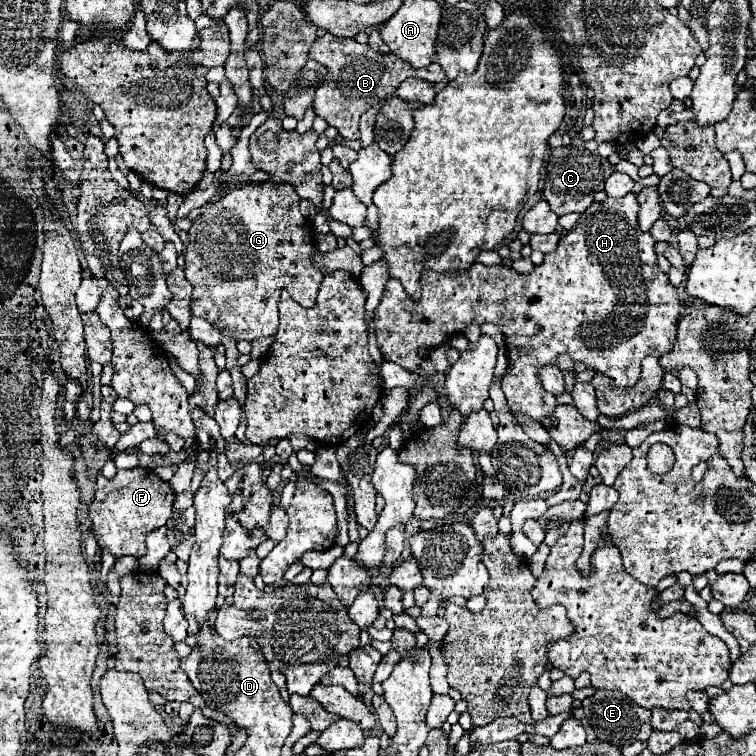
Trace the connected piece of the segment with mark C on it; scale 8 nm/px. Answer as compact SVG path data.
M576 145L556 147L552 149L548 159L548 171L544 179L544 199L550 203L556 215L564 215L572 211L582 213L590 207L590 203L594 201L594 193L604 187L604 181L612 171L614 167L608 159L586 151L584 147L576 147Z

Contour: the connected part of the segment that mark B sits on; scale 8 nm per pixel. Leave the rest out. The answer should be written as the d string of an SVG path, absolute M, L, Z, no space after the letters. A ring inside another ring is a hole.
M330 33L318 37L314 45L310 47L310 57L318 63L328 67L330 81L324 81L314 97L314 111L318 117L326 119L328 125L336 127L338 133L344 139L358 139L358 119L364 111L368 111L372 105L380 103L382 99L388 99L394 95L394 89L408 77L426 79L430 83L442 81L444 69L438 63L430 63L424 69L414 69L410 63L398 59L396 55L380 55L378 51L370 49L368 45L360 45L356 39L340 39Z

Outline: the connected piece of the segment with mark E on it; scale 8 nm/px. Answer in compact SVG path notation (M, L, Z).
M596 691L592 697L582 701L582 707L584 707L584 717L588 719L590 727L596 733L596 739L608 741L616 747L624 747L634 741L646 741L652 733L650 711L640 707L636 701L628 699L620 691Z

